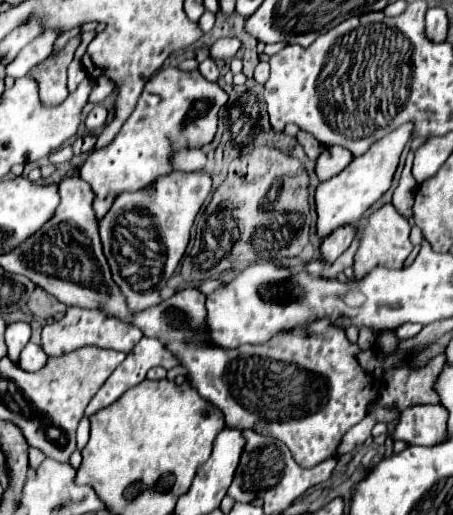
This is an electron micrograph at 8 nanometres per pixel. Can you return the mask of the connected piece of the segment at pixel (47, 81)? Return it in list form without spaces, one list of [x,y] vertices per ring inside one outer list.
[[[80,37],[68,41],[68,45],[54,57],[48,57],[44,63],[36,65],[30,73],[40,83],[40,101],[44,105],[60,105],[68,97],[66,89],[66,69],[74,57],[74,51],[80,43]]]

